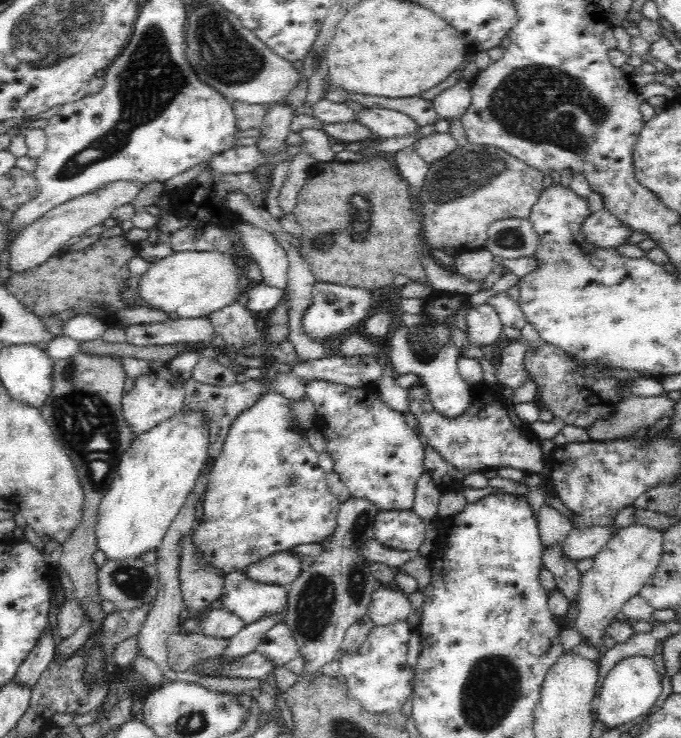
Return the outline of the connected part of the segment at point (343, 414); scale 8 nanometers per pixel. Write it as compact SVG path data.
M312 380L304 385L304 393L316 409L316 422L313 426L322 433L326 440L325 450L334 459L334 472L348 487L354 498L367 498L380 511L411 510L415 501L418 478L425 470L425 446L418 439L418 431L406 425L403 414L388 408L380 401L372 385L345 387L324 380Z

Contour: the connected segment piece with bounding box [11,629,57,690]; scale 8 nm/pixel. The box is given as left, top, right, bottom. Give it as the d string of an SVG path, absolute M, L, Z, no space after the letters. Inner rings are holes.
M46 629L36 646L28 653L26 660L19 666L14 678L11 679L12 683L32 690L40 675L48 668L56 647L52 630Z

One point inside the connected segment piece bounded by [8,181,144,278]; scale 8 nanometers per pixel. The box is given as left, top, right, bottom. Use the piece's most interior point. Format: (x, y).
(44, 238)

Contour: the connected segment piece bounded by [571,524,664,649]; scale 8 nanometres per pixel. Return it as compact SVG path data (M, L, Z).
M644 525L616 529L613 537L593 556L593 566L581 574L578 613L571 622L586 646L600 649L610 623L630 598L639 594L658 568L663 555L663 531Z

